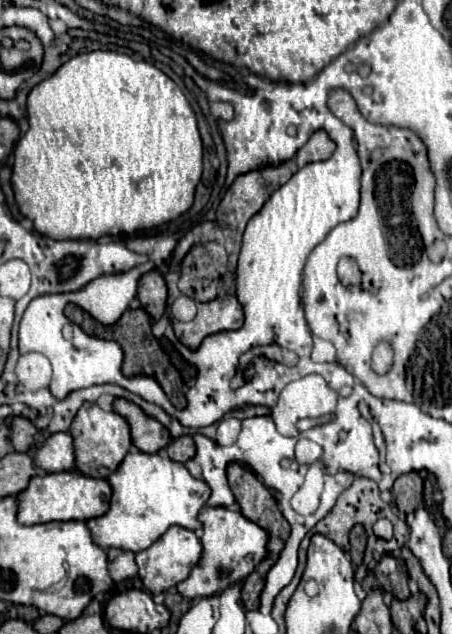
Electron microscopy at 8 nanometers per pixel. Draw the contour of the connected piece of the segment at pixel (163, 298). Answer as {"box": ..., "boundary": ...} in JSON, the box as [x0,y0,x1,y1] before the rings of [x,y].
{"box":[137,270,167,320],"boundary":[[[149,270],[147,274],[141,276],[139,288],[137,288],[137,298],[143,306],[143,310],[153,318],[159,320],[165,312],[167,306],[167,286],[163,276],[157,270]]]}

